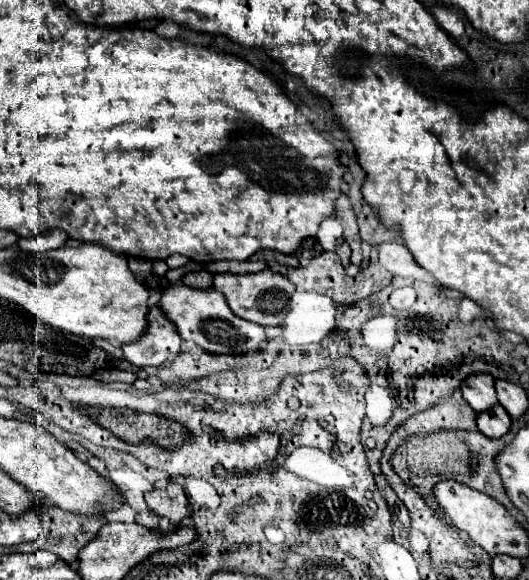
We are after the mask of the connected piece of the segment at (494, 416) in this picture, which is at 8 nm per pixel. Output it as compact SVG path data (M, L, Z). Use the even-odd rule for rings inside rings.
M496 406L490 412L480 412L476 422L478 422L478 430L484 436L488 436L488 438L502 438L504 434L508 434L512 418L508 416L508 412L502 406L500 408Z

